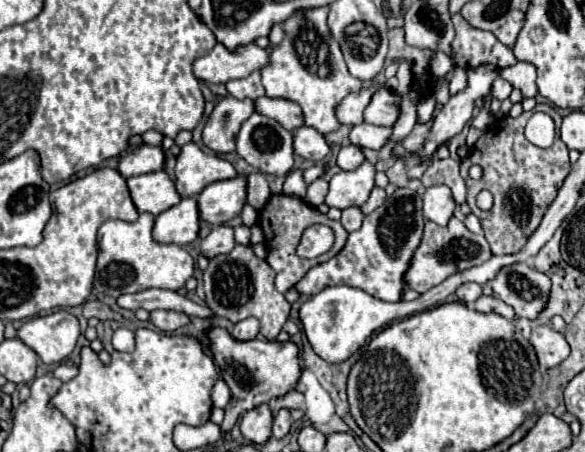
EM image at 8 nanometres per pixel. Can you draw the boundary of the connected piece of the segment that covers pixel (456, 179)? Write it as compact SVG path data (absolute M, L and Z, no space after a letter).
M435 158L435 160L429 164L429 168L423 172L421 182L423 182L425 186L445 184L445 186L451 188L453 198L455 198L457 204L463 204L463 202L465 202L467 188L465 188L465 180L463 180L461 174L459 174L459 160L453 160L453 158L439 160L439 158Z

